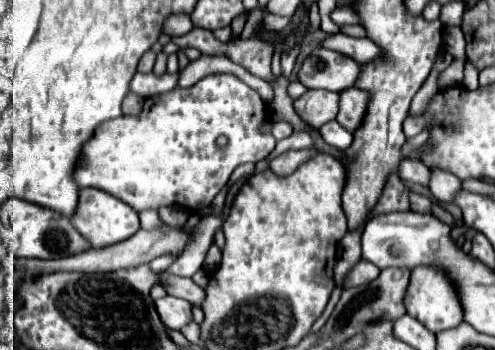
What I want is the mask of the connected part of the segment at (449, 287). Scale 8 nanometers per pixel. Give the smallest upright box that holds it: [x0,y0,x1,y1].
[406,265,464,333]

